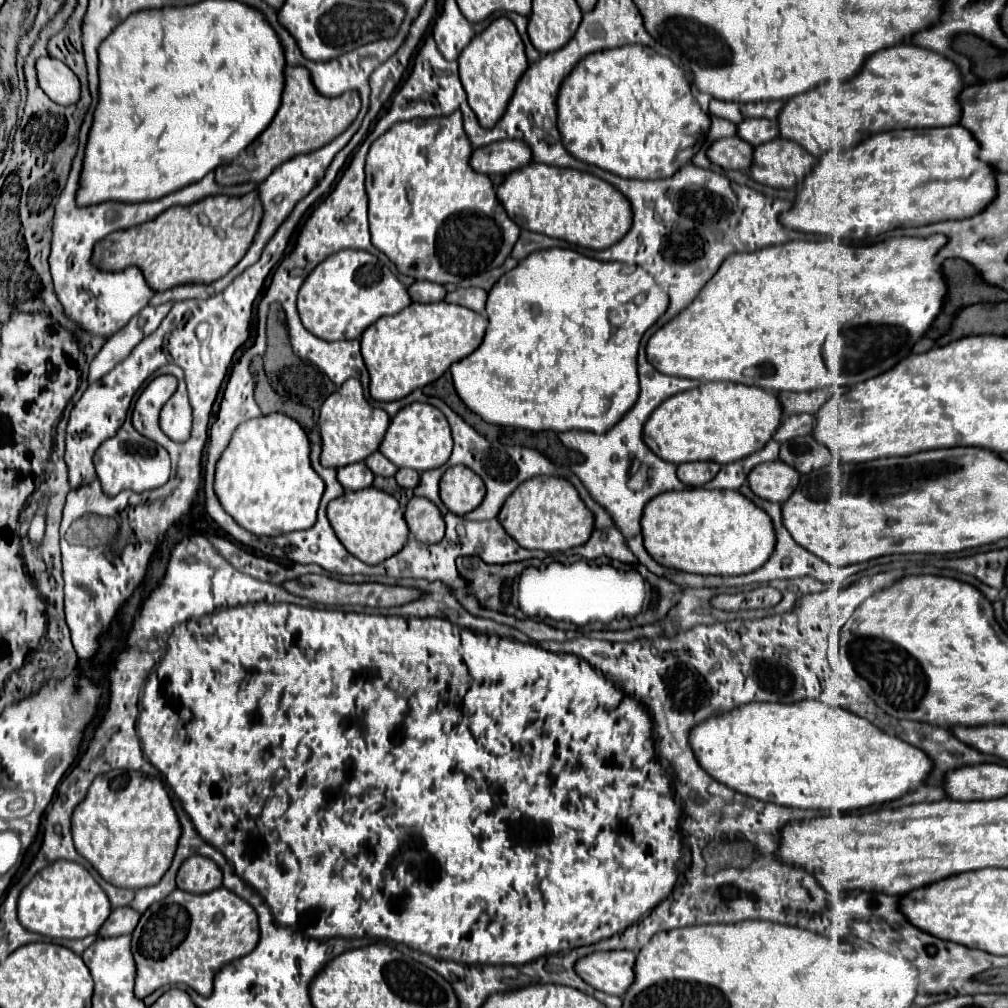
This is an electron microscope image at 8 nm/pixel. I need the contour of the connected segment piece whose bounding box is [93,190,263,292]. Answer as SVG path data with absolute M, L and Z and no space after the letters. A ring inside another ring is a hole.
M257 190L245 196L207 196L189 206L171 206L155 220L109 234L95 246L93 264L111 272L139 266L149 286L157 292L187 282L213 282L245 256L255 240L261 218L263 208ZM249 208L253 208L253 214L249 222L243 222Z

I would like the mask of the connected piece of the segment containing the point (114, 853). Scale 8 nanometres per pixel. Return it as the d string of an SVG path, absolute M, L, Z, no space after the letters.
M111 770L111 772L107 772L107 774L97 776L97 778L93 780L89 792L87 792L87 798L75 808L73 818L71 818L71 824L73 824L71 830L73 830L73 842L75 842L77 852L79 852L85 860L89 860L89 862L93 864L93 868L103 876L103 880L107 880L107 882L111 882L111 884L115 884L115 886L119 886L119 888L133 888L133 890L137 890L137 888L147 888L149 884L157 884L157 880L161 880L161 876L165 876L165 872L169 870L169 864L173 862L173 856L175 856L175 852L177 852L177 840L181 838L181 822L179 822L179 818L177 818L177 812L175 812L175 808L173 808L173 804L171 804L171 798L169 798L163 782L161 782L159 778L139 776L139 772L127 772L127 770Z

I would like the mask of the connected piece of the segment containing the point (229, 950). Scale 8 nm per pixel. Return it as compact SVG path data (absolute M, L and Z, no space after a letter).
M227 888L203 896L175 890L141 914L131 944L137 962L137 998L169 984L187 984L201 996L211 996L215 974L259 944L259 920L255 910Z

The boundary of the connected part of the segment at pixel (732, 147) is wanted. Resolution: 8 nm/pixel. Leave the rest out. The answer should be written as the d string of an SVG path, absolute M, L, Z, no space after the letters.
M721 138L707 150L707 156L725 170L747 170L751 166L753 150L755 148L741 138Z

